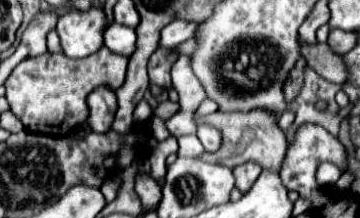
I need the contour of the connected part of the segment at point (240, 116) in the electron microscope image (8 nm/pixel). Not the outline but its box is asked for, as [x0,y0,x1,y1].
[196,109,288,173]

